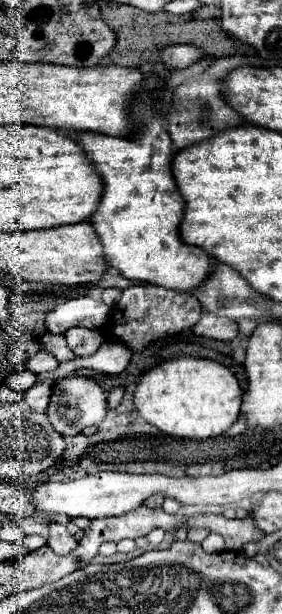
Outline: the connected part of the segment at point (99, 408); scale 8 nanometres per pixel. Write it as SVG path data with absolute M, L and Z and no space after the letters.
M83 376L63 378L59 386L55 386L49 408L47 408L47 418L61 436L77 436L83 432L83 428L101 424L105 414L107 414L105 392L99 388L99 384L95 384L95 380L89 380Z

